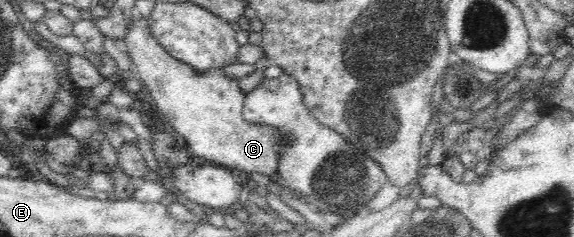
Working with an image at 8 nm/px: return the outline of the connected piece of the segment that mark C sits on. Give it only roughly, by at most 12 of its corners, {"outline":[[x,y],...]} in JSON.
{"outline":[[144,18],[125,37],[156,116],[197,157],[276,175],[284,135],[247,123],[247,93],[198,73]]}

